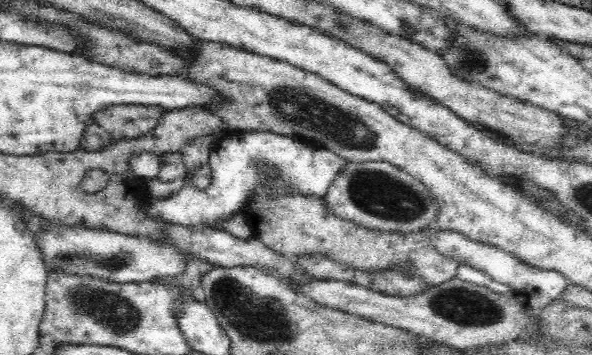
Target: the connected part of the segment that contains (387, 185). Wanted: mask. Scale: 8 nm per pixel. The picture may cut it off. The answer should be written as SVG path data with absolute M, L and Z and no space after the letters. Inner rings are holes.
M348 162L329 184L324 195L329 212L357 224L380 230L408 233L434 224L438 207L425 186L396 165L388 162Z

